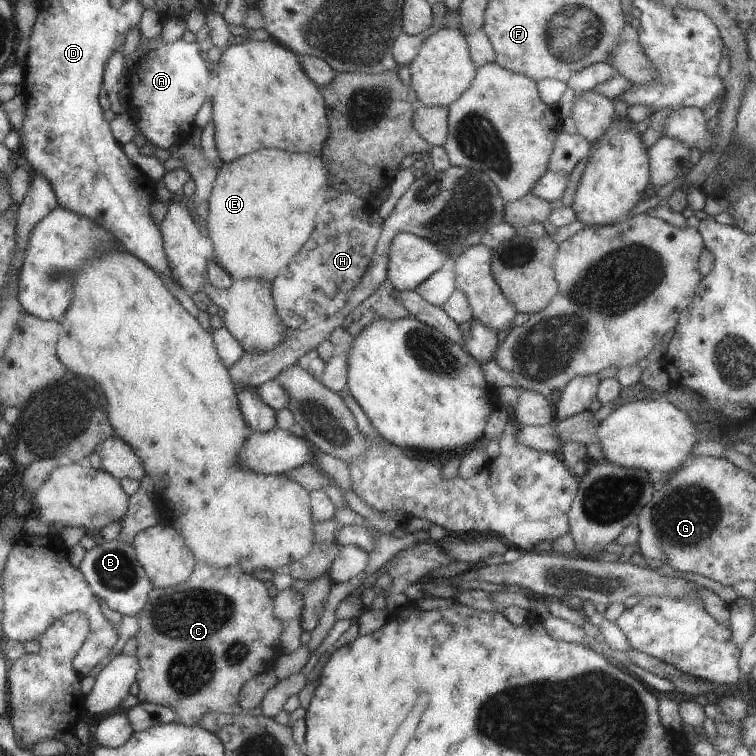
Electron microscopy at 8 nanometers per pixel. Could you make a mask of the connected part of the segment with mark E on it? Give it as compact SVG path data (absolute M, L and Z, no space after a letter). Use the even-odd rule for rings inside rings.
M259 149L234 161L220 163L207 201L205 251L213 255L215 263L234 281L237 279L263 279L271 282L277 273L286 268L294 254L305 244L316 223L315 217L326 199L327 181L331 178L319 154L299 151L281 152Z

